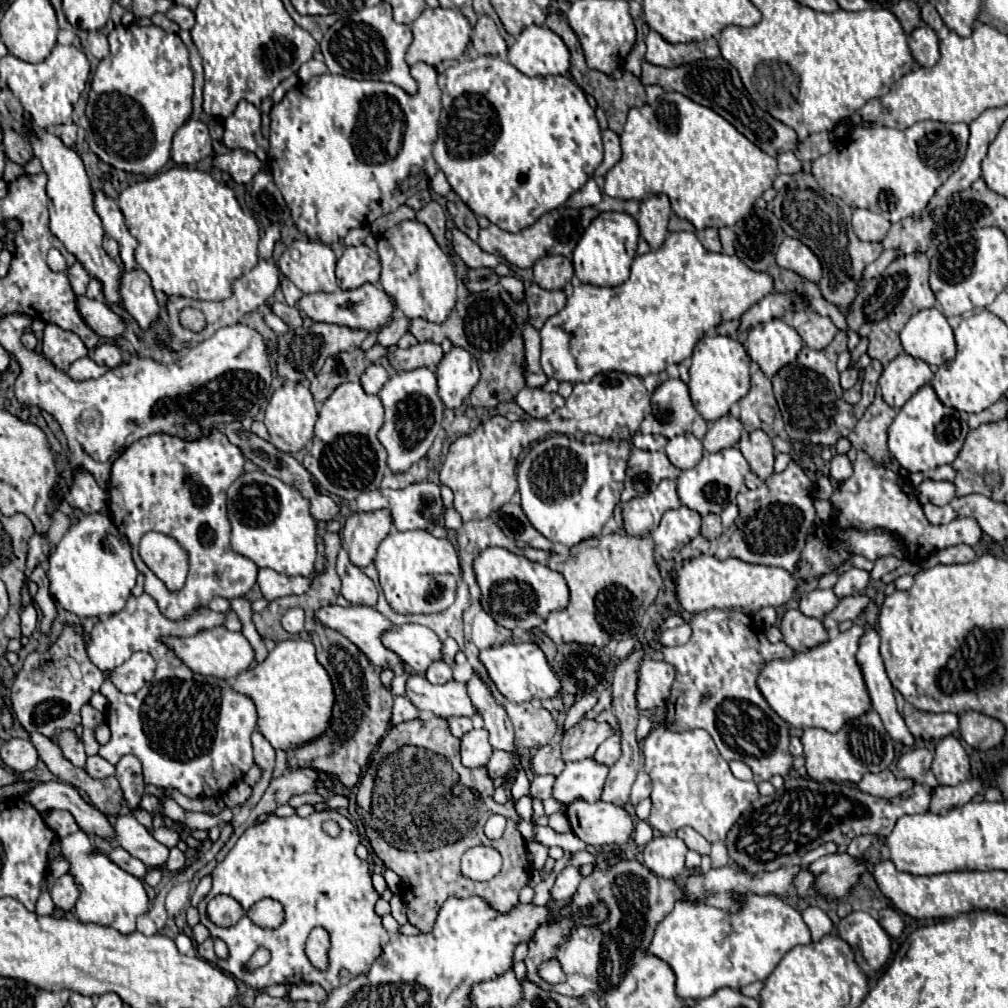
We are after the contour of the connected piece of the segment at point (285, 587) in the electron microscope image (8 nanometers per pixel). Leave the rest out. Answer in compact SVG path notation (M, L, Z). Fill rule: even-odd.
M260 569L258 571L258 585L266 601L286 597L286 595L304 595L312 581L306 577L288 577L280 575L272 569Z

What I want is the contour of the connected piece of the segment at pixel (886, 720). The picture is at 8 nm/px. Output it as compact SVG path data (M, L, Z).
M872 625L864 627L864 635L862 635L860 647L858 647L858 663L862 667L864 683L870 693L872 709L878 711L878 715L880 715L884 727L888 729L888 733L892 735L892 739L896 739L898 743L908 745L908 747L914 745L912 733L908 731L904 719L896 711L894 689L892 689L892 683L886 675L886 669L884 669L884 663L880 657L878 633Z

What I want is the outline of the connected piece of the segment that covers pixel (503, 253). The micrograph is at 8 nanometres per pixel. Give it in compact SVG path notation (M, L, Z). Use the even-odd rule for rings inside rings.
M560 207L556 211L550 211L548 215L542 215L532 227L518 231L518 233L508 233L502 231L500 227L492 225L488 229L480 229L480 239L478 245L484 251L496 255L500 255L502 259L506 259L508 263L516 265L516 267L532 267L536 259L544 257L544 255L564 255L570 257L576 243L580 241L582 233L588 229L588 225L600 215L600 211L596 207L584 207L584 209L570 209L570 207Z

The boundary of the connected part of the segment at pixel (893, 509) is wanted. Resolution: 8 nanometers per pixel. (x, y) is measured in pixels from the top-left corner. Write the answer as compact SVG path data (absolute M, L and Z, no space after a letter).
M864 451L856 453L854 459L854 473L850 479L840 483L840 487L832 493L830 503L834 507L834 521L838 527L856 527L856 529L886 529L898 535L904 545L904 555L912 563L922 563L934 551L946 549L952 545L978 545L982 537L982 529L976 519L972 517L958 517L946 525L932 525L918 503L914 487L900 477L898 473L886 469L884 465L870 459Z

